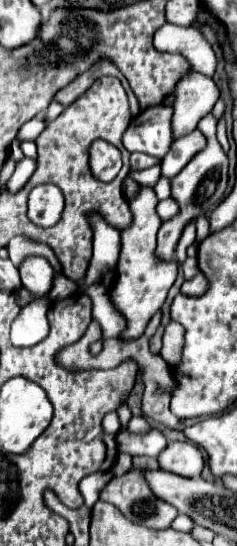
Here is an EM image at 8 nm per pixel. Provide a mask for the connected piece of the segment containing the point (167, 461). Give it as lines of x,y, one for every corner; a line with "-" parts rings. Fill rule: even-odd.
169,442
167,448
157,456
157,462
161,470
185,478
201,476
201,470
205,466
199,448
191,442

